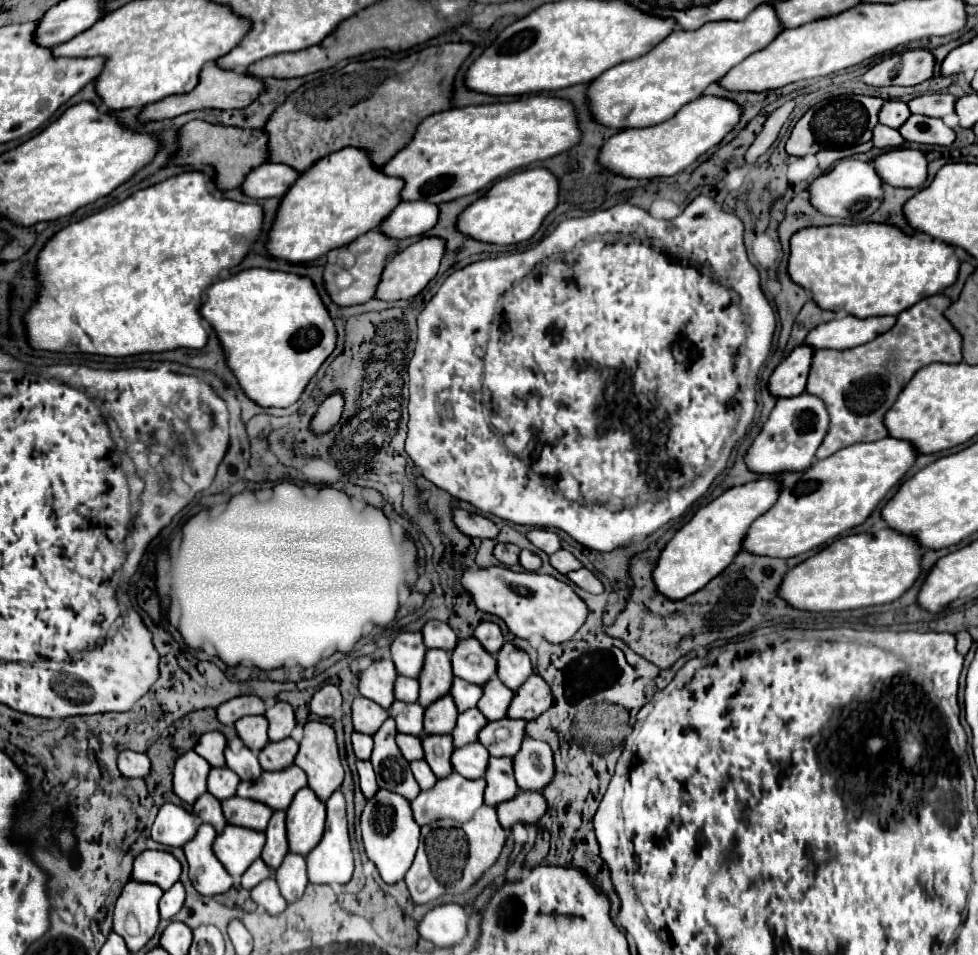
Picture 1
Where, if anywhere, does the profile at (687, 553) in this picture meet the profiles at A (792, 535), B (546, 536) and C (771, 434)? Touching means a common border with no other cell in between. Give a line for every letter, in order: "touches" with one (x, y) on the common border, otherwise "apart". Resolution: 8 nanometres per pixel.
A: touches (758, 517)
B: apart
C: touches (767, 476)

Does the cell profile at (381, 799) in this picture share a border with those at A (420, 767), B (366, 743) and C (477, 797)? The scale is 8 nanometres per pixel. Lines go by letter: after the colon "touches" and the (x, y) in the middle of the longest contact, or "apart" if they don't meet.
A: apart
B: apart
C: touches (413, 816)

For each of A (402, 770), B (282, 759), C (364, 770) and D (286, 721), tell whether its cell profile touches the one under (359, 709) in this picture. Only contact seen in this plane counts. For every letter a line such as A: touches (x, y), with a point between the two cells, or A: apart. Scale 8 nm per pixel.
A: touches (380, 725)
B: apart
C: apart
D: apart

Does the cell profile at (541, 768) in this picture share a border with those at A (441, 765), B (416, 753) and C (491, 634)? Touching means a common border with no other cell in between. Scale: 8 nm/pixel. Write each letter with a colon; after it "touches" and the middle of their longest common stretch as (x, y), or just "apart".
A: apart
B: apart
C: apart

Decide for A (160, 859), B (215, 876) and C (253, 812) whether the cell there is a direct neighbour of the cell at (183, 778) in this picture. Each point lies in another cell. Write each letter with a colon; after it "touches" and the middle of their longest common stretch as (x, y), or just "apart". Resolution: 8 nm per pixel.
A: apart
B: apart
C: apart

